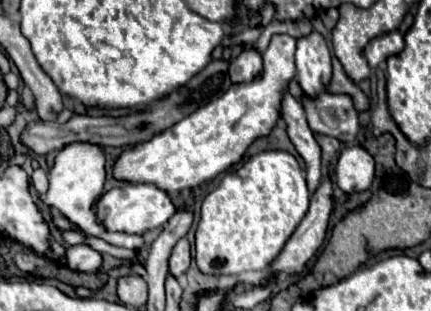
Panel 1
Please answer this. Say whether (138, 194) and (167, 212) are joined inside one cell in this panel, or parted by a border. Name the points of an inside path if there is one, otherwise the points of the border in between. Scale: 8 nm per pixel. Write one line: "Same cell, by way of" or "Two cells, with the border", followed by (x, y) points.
Same cell, by way of (155, 208)

